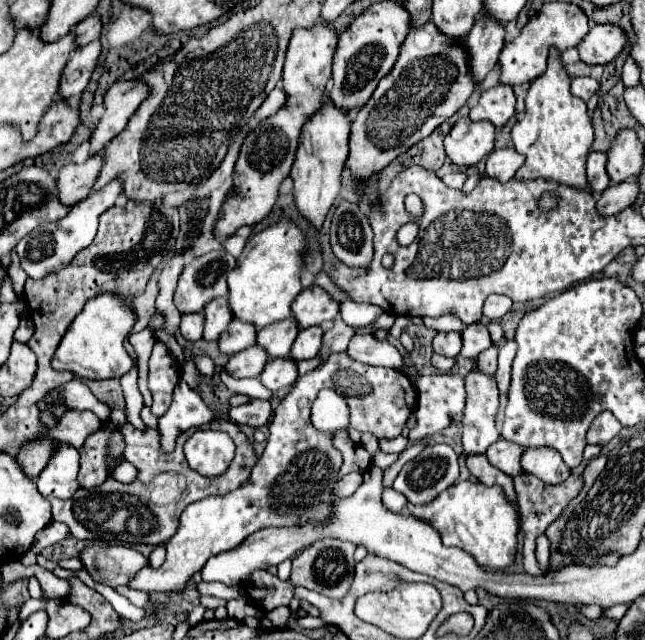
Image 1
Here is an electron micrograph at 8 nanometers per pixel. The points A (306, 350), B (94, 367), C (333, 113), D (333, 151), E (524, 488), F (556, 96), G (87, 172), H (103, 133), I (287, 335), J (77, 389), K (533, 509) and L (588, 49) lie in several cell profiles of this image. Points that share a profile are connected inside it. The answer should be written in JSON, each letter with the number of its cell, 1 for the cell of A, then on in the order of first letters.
{"A":1,"B":2,"C":3,"D":3,"E":4,"F":5,"G":6,"H":7,"I":8,"J":9,"K":4,"L":10}

